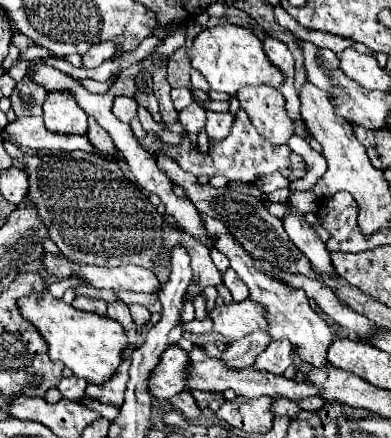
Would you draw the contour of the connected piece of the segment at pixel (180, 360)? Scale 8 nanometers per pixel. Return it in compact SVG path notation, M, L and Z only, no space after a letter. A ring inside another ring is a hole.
M170 345L156 367L150 379L150 393L158 399L170 399L176 393L188 389L190 379L190 357L178 345Z

